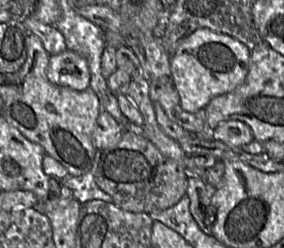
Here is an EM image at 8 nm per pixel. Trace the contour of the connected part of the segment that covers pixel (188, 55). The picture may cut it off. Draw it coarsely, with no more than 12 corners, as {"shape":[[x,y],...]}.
{"shape":[[208,28],[171,54],[182,108],[240,86],[251,50]]}

